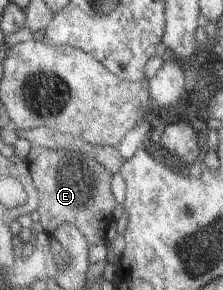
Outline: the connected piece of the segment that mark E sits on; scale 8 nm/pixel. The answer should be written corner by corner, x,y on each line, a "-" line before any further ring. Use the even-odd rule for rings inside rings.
30,146
25,163
38,193
36,211
39,214
39,220
37,223
43,227
44,232
51,235
54,229
61,224
71,224
83,234
89,246
103,244
105,230
111,222
116,220
116,213
118,212
118,205
109,190
112,175
91,156
71,150

